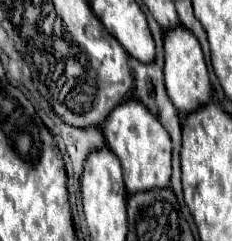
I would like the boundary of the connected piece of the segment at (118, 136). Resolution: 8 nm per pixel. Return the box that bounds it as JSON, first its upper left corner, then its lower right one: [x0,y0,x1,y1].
[103,100,173,194]

